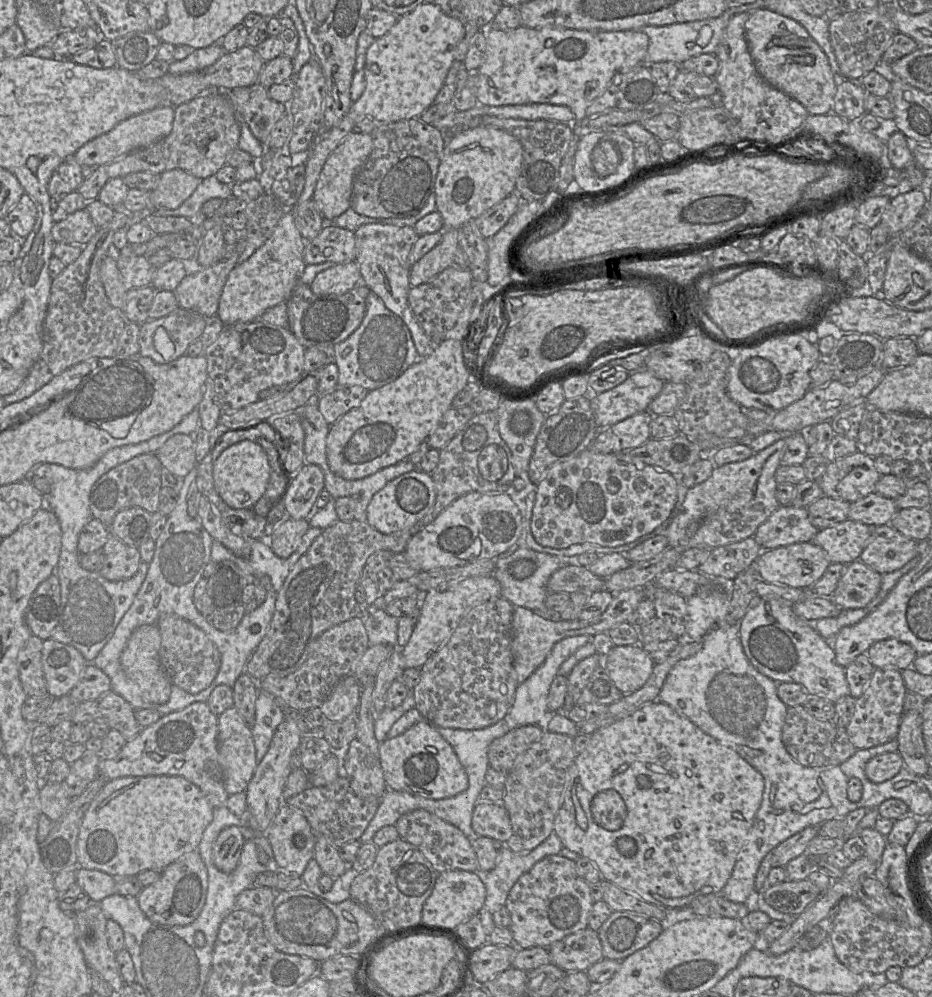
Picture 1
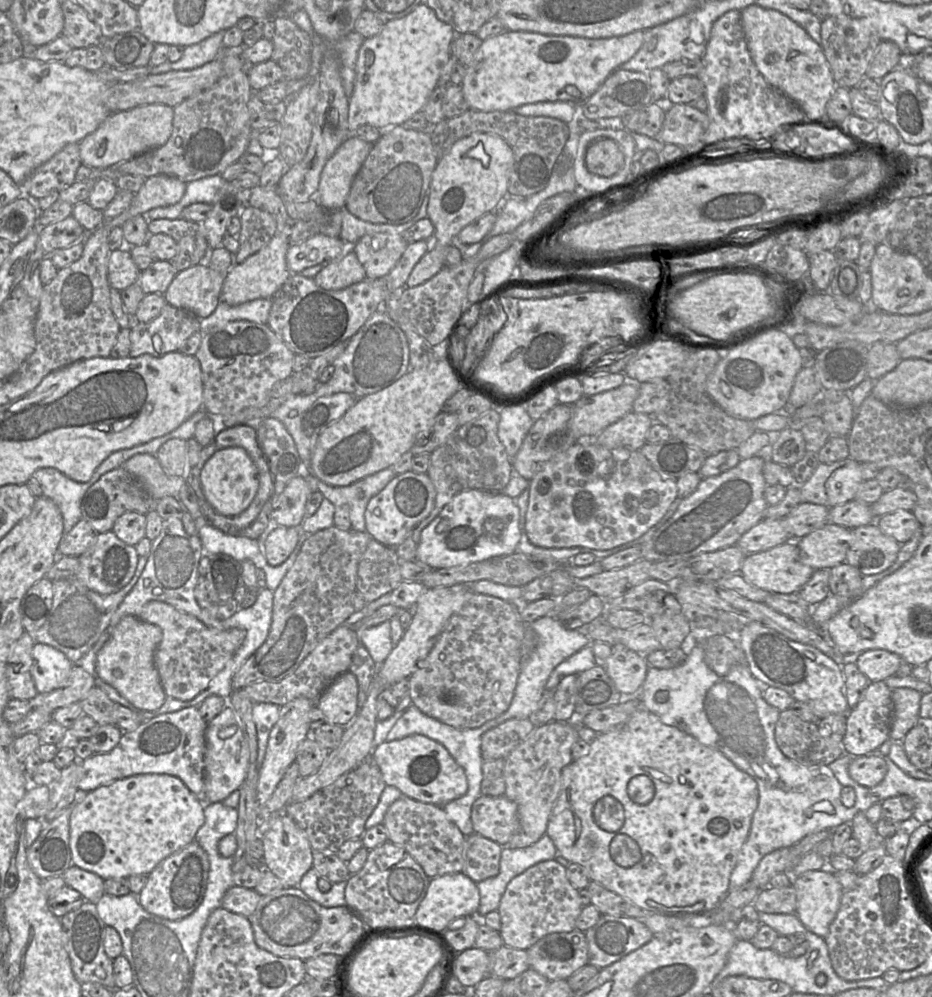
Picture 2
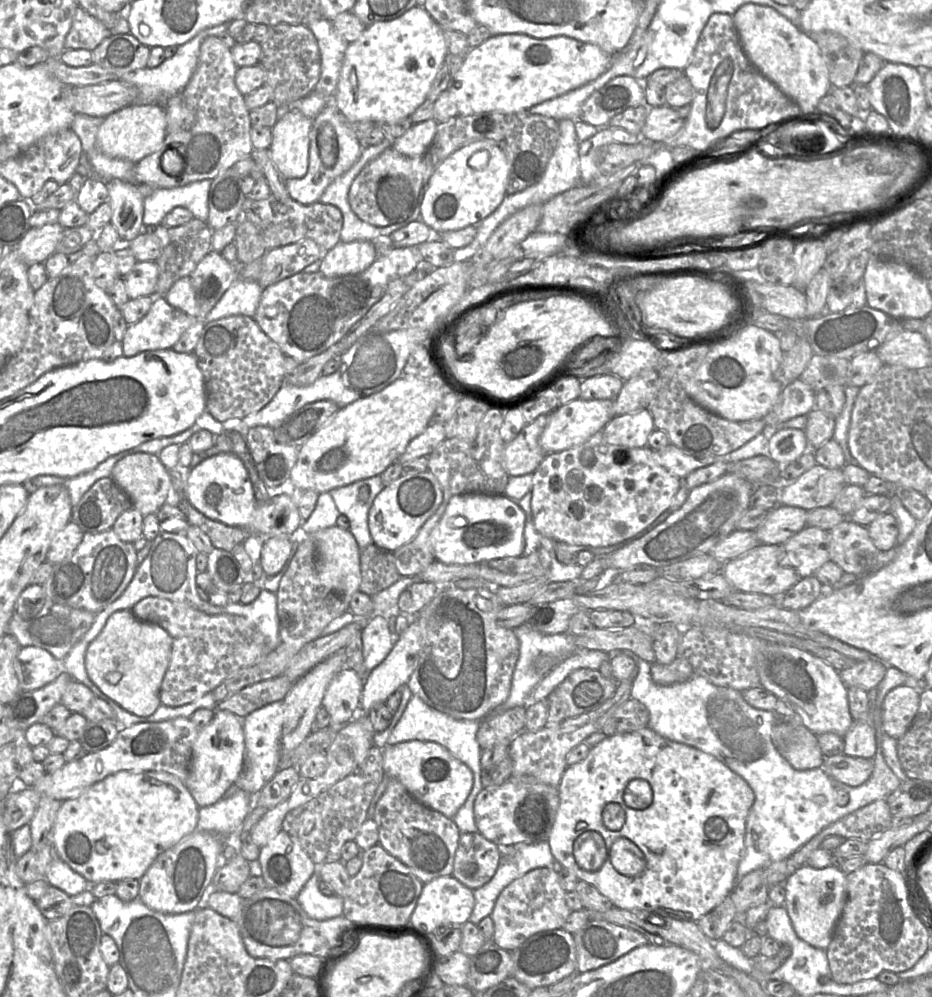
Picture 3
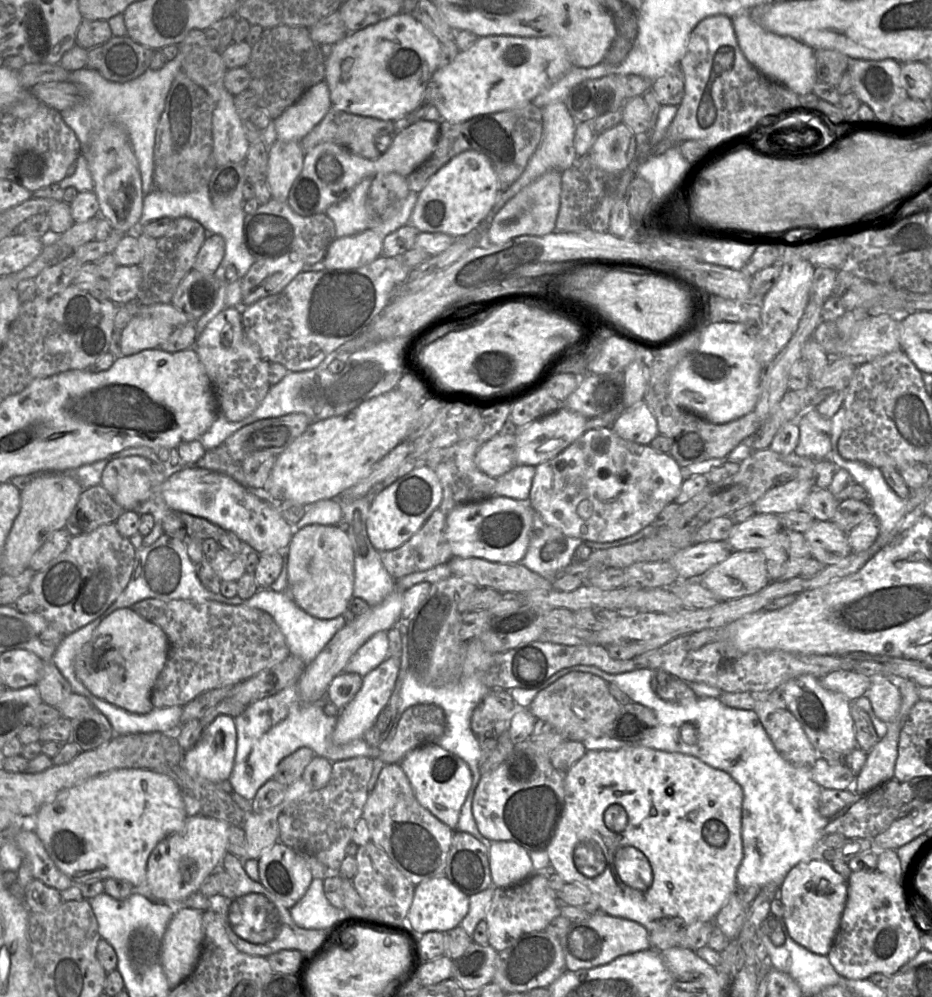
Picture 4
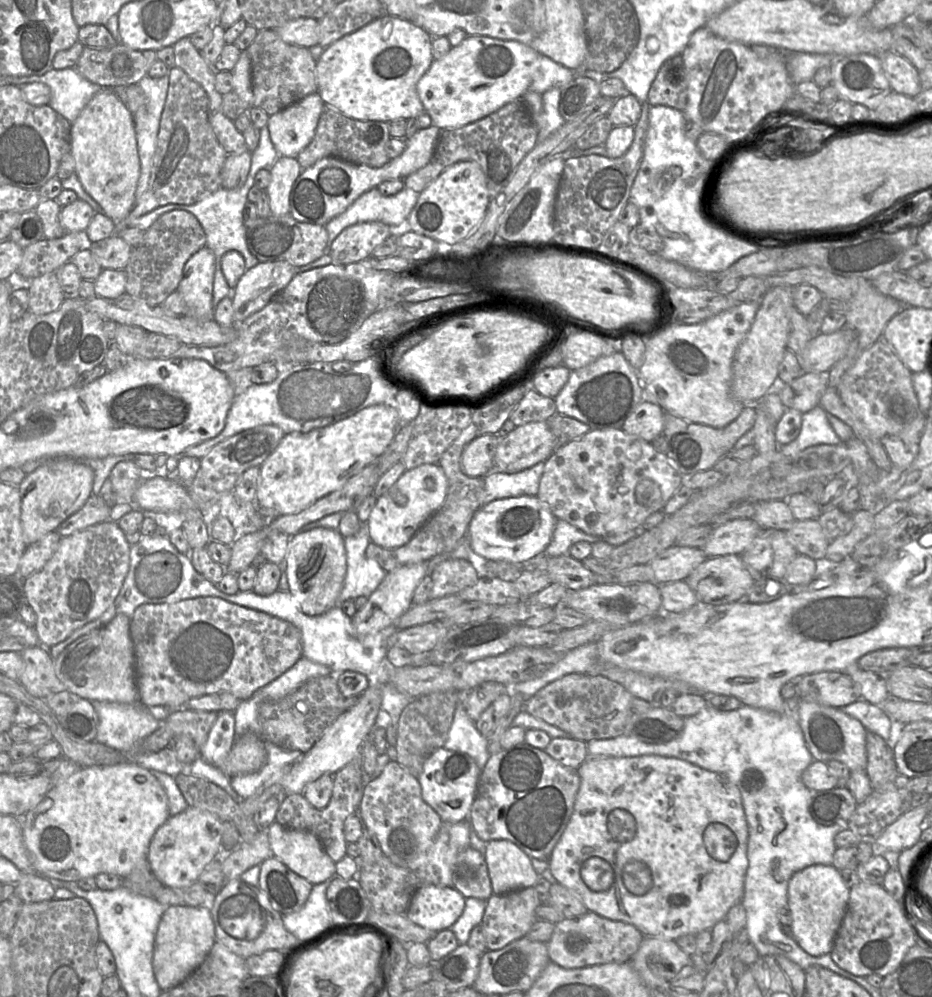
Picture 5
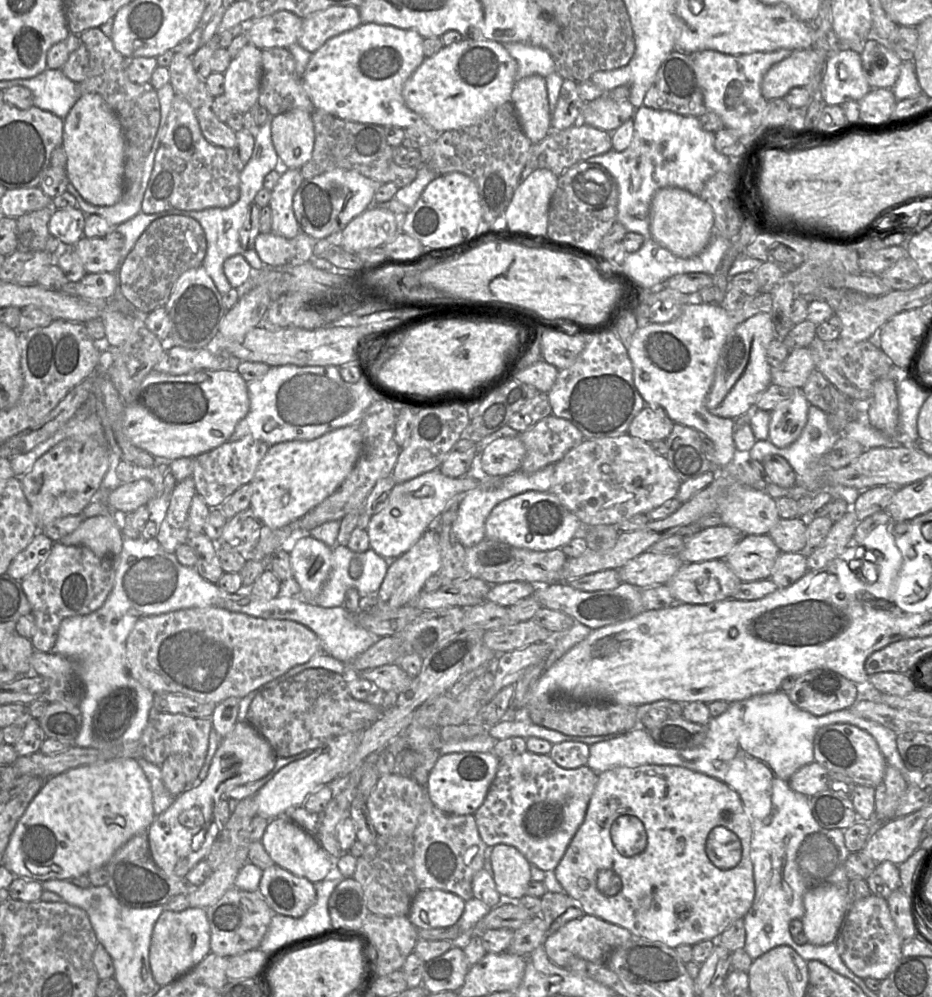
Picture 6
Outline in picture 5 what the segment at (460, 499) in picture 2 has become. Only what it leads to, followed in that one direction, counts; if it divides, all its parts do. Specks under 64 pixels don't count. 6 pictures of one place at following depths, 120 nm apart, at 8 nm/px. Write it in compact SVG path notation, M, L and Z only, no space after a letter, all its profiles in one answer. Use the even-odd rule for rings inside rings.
M518 496L493 500L473 515L467 531L472 550L488 560L522 564L543 553L550 543L556 518L536 496Z

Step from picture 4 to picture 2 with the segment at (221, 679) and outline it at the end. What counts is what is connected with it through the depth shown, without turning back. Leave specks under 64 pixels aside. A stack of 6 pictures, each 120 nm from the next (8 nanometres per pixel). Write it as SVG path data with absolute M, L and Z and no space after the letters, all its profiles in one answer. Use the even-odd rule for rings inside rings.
M157 600L147 602L137 617L161 629L162 641L154 654L155 666L166 697L180 701L190 701L205 690L242 645L246 636L245 631L238 628L218 630L208 627L196 617Z

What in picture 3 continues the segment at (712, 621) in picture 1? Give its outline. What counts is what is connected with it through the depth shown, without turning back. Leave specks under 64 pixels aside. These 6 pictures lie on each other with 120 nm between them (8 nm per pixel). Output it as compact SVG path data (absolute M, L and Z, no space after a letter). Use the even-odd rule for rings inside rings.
M637 659L637 663L637 672L632 678L631 698L648 708L649 728L666 739L714 756L741 776L754 792L755 801L746 821L744 855L737 868L736 883L756 869L788 858L825 827L853 812L851 807L836 803L834 781L822 768L796 770L778 752L771 739L772 728L776 723L773 711L754 708L744 700L742 691L714 685L696 674L681 683L658 685L651 677L651 663L642 659Z

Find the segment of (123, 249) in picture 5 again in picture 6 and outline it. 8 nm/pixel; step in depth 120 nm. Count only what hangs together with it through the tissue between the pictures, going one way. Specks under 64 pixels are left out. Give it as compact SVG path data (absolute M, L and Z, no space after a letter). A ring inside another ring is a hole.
M82 237L72 247L87 274L114 272L119 268L120 249L114 248L104 238Z

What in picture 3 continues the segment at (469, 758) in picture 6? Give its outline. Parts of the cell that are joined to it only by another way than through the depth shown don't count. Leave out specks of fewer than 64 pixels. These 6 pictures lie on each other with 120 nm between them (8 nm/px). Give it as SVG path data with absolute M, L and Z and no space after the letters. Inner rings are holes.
M407 741L382 749L385 776L399 780L420 803L452 819L473 786L472 771L443 746L429 741Z

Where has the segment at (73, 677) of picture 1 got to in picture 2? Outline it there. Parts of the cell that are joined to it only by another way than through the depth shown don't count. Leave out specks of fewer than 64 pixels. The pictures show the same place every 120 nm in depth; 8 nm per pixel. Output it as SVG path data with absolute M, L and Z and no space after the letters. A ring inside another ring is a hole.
M37 643L32 649L31 674L39 693L61 687L70 675L73 663L59 650Z

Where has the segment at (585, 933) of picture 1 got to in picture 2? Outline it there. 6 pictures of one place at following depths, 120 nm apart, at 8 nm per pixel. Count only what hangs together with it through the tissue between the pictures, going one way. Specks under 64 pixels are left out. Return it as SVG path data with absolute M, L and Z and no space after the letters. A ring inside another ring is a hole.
M577 929L549 934L526 951L530 968L549 981L566 980L588 964L588 942Z

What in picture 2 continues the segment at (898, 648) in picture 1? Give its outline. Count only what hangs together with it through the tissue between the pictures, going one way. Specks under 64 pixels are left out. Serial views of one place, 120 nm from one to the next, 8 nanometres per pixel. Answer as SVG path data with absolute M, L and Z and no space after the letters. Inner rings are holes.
M883 649L867 650L852 660L870 682L885 681L895 675L903 662L899 655Z

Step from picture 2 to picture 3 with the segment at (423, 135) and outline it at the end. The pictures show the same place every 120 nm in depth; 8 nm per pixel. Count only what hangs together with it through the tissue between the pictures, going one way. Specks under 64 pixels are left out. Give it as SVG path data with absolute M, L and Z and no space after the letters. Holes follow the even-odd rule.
M392 147L369 162L356 176L349 189L349 203L353 212L364 222L386 227L408 219L424 193L424 156L407 157Z

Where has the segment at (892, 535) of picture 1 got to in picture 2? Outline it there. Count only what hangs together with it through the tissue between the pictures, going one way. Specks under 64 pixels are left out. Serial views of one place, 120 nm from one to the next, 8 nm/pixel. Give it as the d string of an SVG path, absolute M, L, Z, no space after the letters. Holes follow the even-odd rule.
M875 524L850 529L849 549L844 563L856 567L863 576L878 574L896 560L901 544L885 535Z

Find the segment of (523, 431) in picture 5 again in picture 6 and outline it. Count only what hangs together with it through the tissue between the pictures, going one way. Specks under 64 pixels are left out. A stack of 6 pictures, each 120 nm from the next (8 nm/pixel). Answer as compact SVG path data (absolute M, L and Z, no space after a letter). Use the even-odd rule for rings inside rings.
M520 434L488 440L481 451L482 471L491 477L504 477L520 471L526 454Z

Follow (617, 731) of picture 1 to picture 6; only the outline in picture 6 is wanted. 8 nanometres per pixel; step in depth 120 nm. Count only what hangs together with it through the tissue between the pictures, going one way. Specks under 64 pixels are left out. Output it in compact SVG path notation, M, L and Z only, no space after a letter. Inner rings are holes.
M646 764L638 767L617 767L614 769L607 770L598 774L597 783L591 799L589 801L585 818L578 828L577 832L573 836L569 846L567 847L563 857L561 858L559 864L554 869L554 874L564 889L564 892L570 897L578 901L583 912L585 914L594 915L602 920L608 921L610 923L619 925L628 931L630 931L634 938L644 938L649 941L659 941L671 948L676 948L682 944L695 945L700 941L713 940L716 941L718 937L736 920L742 919L746 916L750 910L755 896L755 881L754 881L754 870L751 860L751 843L753 838L753 831L750 819L746 814L743 802L738 795L738 793L729 787L724 782L710 777L708 775L692 771L690 769L674 766L674 765L656 765L656 764Z

